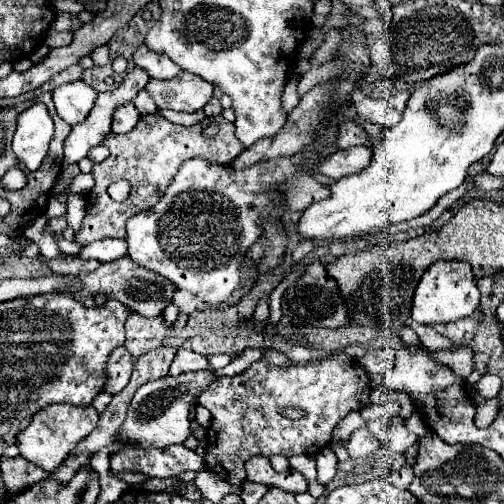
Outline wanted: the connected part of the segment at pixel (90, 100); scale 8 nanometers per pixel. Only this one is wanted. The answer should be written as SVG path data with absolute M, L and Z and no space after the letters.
M82 80L58 86L52 94L54 94L54 106L58 116L68 124L82 122L96 100L96 90Z

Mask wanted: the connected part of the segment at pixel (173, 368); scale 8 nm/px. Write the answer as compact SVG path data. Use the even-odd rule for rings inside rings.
M178 348L172 364L170 364L170 376L178 376L182 372L188 372L188 370L202 370L202 368L208 368L208 362L206 362L206 356L200 356L196 352L192 352L190 348Z

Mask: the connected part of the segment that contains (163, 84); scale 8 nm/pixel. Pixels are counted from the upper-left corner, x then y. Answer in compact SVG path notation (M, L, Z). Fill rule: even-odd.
M180 72L172 80L150 80L146 90L152 94L158 108L196 112L212 98L214 84L196 74Z

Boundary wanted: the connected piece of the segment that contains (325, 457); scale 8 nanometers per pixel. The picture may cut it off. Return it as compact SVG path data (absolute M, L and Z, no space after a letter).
M324 448L316 454L316 470L318 470L318 482L320 484L326 486L334 478L336 464L338 464L338 460L330 448Z

